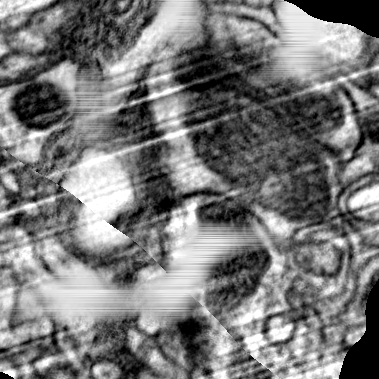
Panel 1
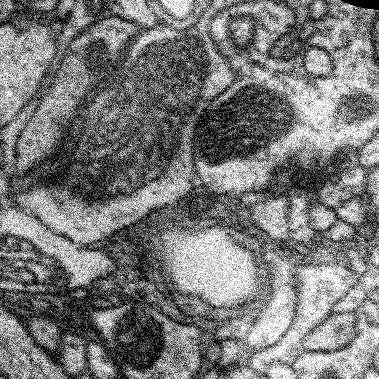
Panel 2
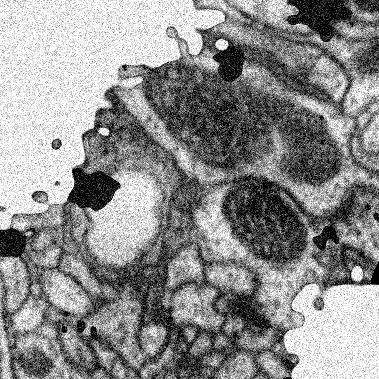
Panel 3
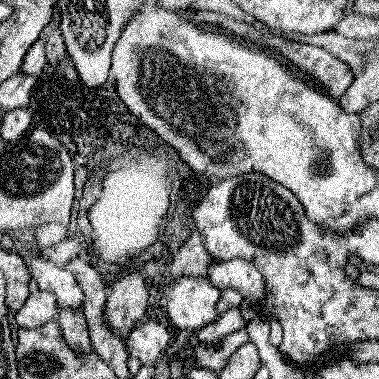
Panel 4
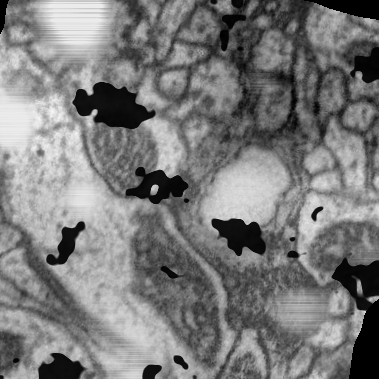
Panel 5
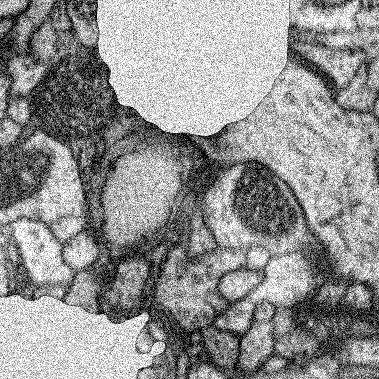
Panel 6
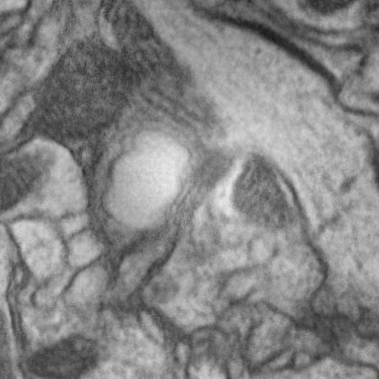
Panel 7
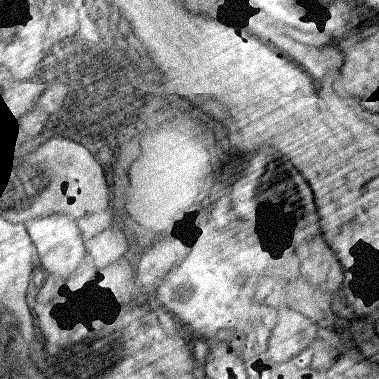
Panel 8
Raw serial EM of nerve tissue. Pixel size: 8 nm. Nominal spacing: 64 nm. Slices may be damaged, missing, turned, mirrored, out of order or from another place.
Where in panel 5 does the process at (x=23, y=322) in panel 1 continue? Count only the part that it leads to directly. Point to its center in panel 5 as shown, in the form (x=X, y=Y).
(x=331, y=96)

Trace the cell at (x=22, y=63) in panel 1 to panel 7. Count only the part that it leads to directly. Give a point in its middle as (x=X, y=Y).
(x=25, y=104)

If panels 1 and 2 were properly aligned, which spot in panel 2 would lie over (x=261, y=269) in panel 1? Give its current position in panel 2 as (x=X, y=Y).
(x=261, y=93)

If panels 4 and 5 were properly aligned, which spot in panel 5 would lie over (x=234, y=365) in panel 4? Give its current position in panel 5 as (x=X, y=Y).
(x=191, y=8)

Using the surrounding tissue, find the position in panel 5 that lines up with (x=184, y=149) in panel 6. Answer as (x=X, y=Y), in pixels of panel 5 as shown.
(x=185, y=230)

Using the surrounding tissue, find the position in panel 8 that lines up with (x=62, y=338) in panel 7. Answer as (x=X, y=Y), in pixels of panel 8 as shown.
(x=81, y=339)

